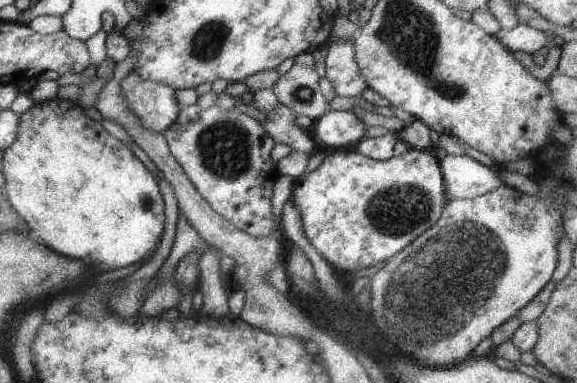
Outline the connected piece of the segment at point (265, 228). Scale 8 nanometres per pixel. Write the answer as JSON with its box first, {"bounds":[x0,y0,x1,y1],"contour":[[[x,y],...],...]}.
{"bounds":[163,104,280,238],"contour":[[[195,104],[182,107],[176,121],[163,134],[176,161],[182,165],[200,195],[210,203],[210,207],[217,214],[238,230],[255,238],[274,235],[274,231],[280,229],[272,217],[274,213],[271,201],[273,187],[279,177],[277,164],[272,161],[271,156],[277,143],[270,135],[266,135],[264,127],[257,119],[234,107],[224,109],[214,105],[204,109]]]}

